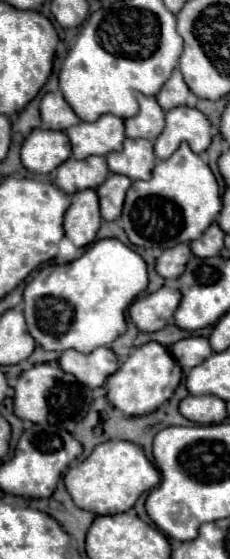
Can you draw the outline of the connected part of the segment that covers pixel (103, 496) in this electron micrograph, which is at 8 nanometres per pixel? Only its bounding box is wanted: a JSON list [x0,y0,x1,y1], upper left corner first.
[64,440,160,514]

